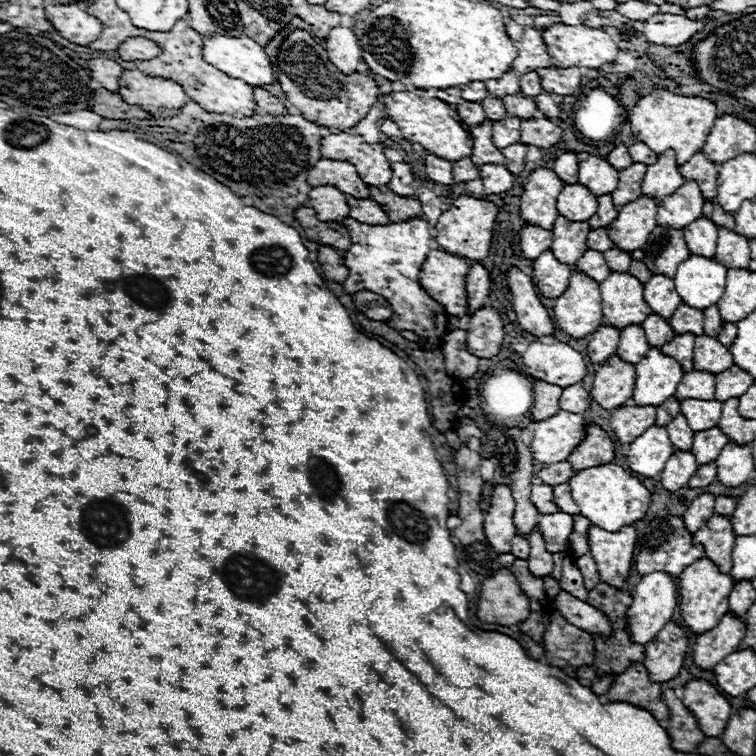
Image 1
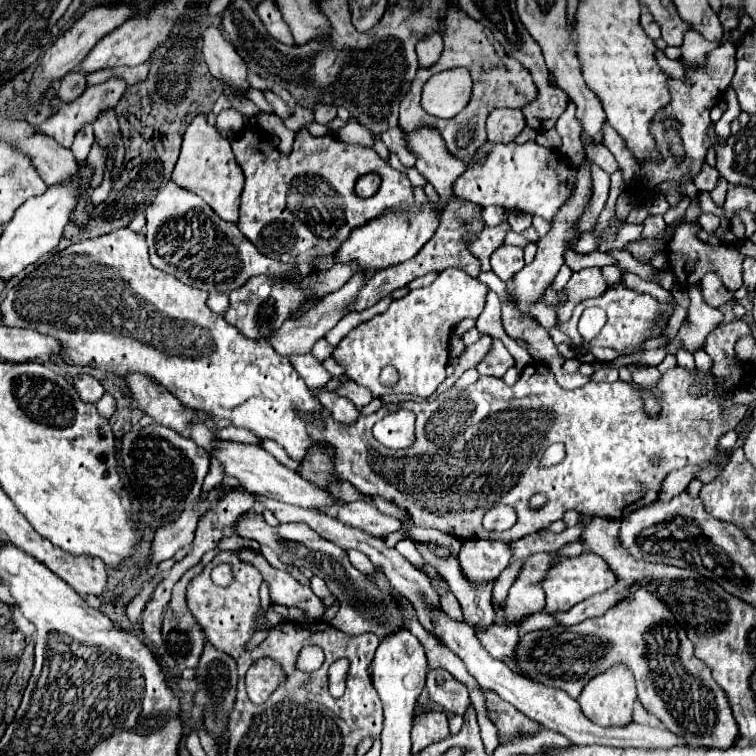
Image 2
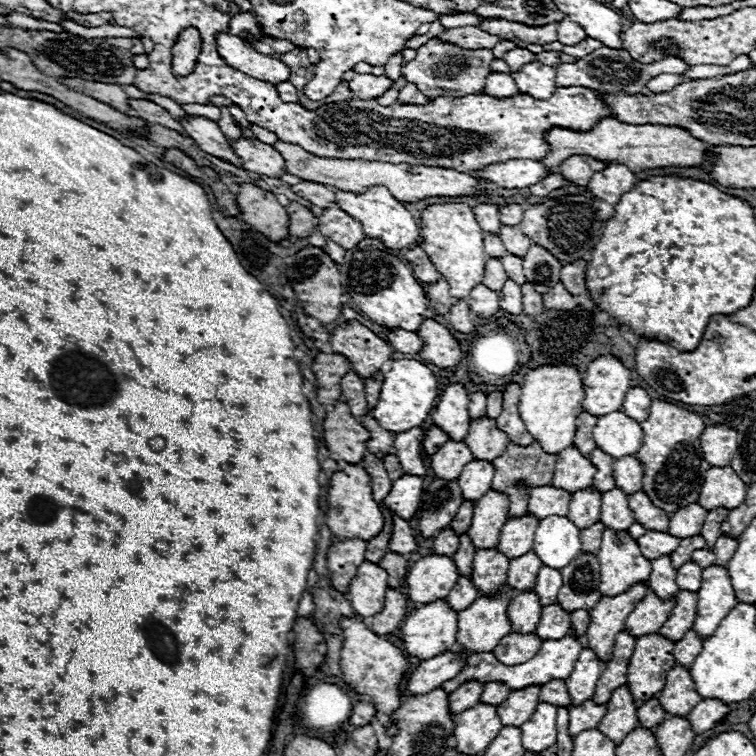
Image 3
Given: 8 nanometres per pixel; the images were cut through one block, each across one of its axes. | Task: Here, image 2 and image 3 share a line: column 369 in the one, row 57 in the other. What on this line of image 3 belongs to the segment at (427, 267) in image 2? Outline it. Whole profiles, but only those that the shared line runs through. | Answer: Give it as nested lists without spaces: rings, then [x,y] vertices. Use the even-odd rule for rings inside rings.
[[[296,48],[284,56],[278,56],[278,58],[290,66],[290,70],[292,70],[290,82],[296,86],[298,91],[302,91],[304,86],[314,78],[314,64],[310,64],[306,50]]]

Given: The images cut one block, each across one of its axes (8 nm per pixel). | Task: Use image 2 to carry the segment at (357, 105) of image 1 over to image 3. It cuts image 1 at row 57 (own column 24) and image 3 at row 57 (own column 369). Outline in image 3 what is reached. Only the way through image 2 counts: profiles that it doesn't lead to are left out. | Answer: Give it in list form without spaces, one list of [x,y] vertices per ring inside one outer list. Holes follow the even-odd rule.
[[[432,38],[426,46],[416,50],[416,58],[406,62],[402,68],[402,76],[406,82],[414,82],[418,90],[430,100],[436,96],[464,96],[464,94],[480,94],[484,88],[486,76],[492,72],[490,62],[494,60],[492,52],[486,48],[480,50],[462,50],[454,44],[444,44]]]

